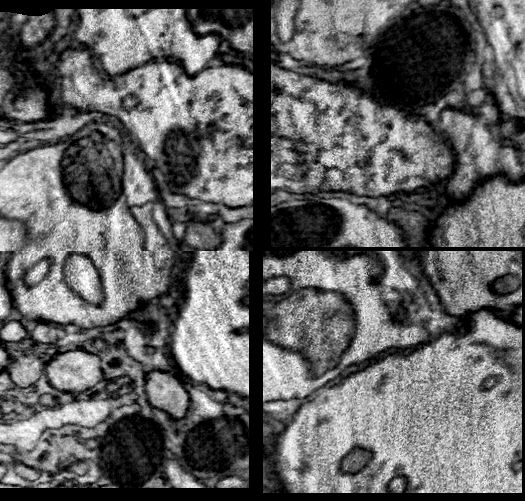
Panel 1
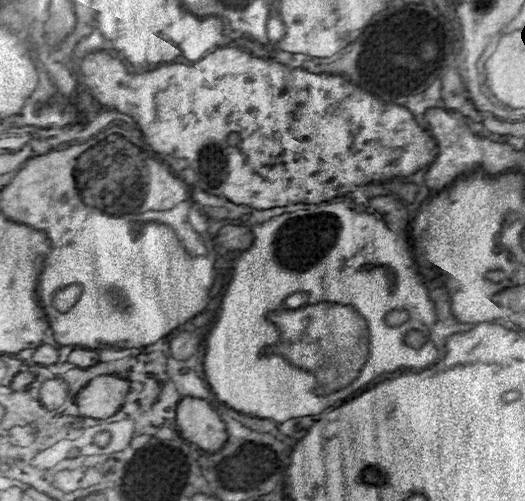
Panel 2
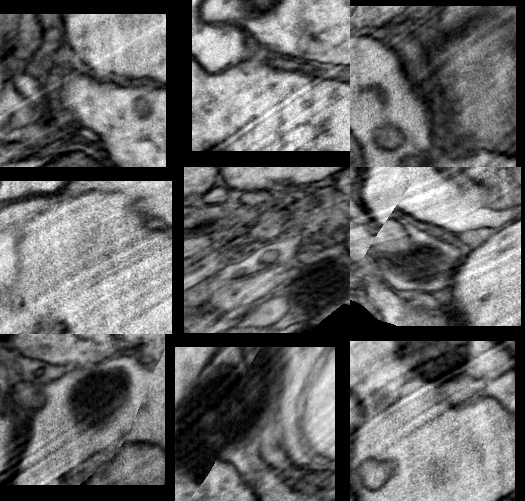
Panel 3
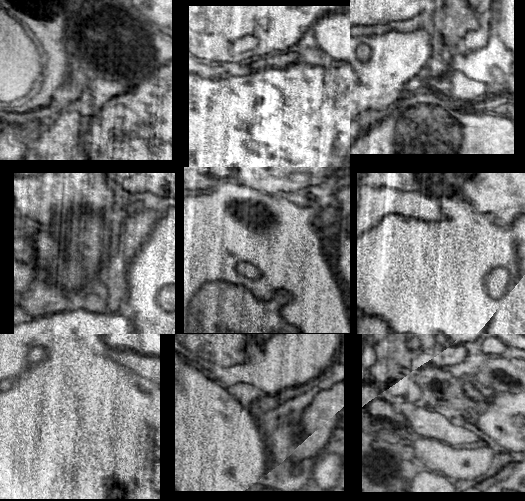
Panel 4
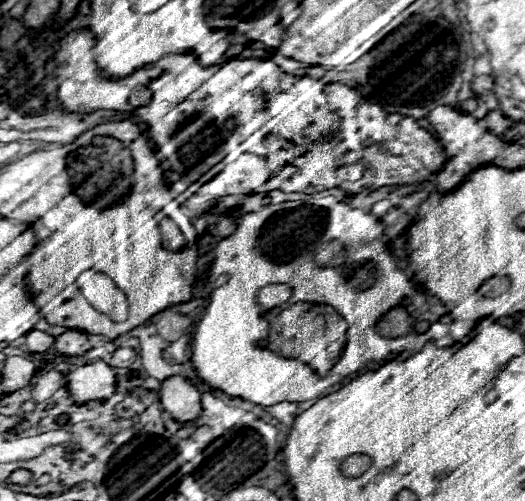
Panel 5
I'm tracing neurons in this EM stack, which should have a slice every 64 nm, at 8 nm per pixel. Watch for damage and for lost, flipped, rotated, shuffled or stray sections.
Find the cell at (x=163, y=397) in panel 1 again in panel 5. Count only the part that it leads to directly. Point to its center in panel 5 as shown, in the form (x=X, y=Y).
(x=183, y=403)

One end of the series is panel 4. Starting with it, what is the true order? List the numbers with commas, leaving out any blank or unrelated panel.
4, 3, 2, 1, 5

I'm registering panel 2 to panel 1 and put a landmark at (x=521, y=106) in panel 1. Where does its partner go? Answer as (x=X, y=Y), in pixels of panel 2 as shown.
(x=500, y=100)

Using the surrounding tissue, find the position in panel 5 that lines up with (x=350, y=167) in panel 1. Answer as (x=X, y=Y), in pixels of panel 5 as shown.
(x=340, y=164)

